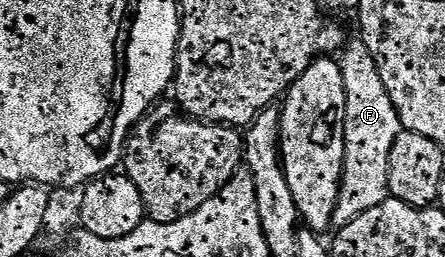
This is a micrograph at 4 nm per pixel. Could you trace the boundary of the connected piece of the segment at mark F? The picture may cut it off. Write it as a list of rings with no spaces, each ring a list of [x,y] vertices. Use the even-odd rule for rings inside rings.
[[[355,38],[355,41],[350,44],[351,41],[342,49],[338,57],[341,78],[345,78],[345,162],[337,206],[331,219],[336,229],[343,228],[361,214],[365,214],[365,210],[373,210],[373,206],[381,206],[381,202],[388,200],[389,154],[393,150],[393,142],[397,142],[401,131],[393,98],[389,98],[389,90],[385,90],[385,82],[381,82],[377,62],[373,62],[373,54],[369,54],[369,46],[365,46],[359,38]]]

